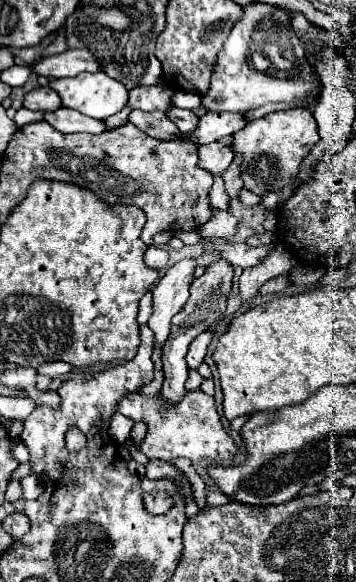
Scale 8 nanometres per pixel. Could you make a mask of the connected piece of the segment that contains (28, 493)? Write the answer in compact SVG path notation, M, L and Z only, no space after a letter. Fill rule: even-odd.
M29 475L20 481L23 489L23 497L26 500L37 499L44 491L44 488L36 475Z

